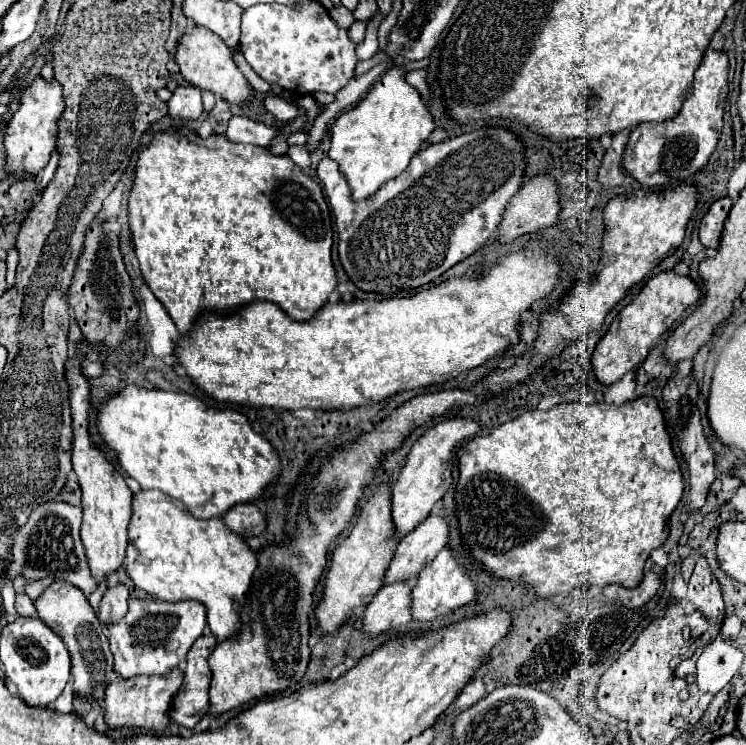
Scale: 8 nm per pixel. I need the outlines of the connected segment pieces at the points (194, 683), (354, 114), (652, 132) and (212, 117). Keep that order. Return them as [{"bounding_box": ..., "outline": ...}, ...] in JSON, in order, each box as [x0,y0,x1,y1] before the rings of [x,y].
[{"bounding_box":[170,633,216,727],"outline":[[[212,633],[202,635],[186,657],[184,681],[178,689],[170,717],[182,727],[194,727],[208,713],[208,687],[210,687],[210,665],[208,655],[216,647],[216,637]]]},{"bounding_box":[328,65,436,197],"outline":[[[392,65],[368,91],[368,95],[350,111],[344,111],[332,125],[332,147],[328,155],[346,175],[352,197],[370,197],[384,181],[398,177],[412,155],[422,149],[436,127],[436,119],[424,105],[418,89],[406,83],[408,71]]]},{"bounding_box":[622,49,728,189],"outline":[[[708,49],[702,65],[696,71],[692,95],[682,105],[680,113],[670,121],[642,123],[632,129],[630,143],[626,145],[624,151],[622,161],[624,169],[642,185],[654,189],[682,183],[686,177],[702,169],[720,141],[726,97],[728,97],[728,57],[722,51]]]},{"bounding_box":[208,99,232,135],"outline":[[[218,99],[214,109],[208,113],[208,123],[212,125],[212,133],[226,135],[226,125],[228,125],[230,117],[232,117],[230,105],[224,99]]]}]

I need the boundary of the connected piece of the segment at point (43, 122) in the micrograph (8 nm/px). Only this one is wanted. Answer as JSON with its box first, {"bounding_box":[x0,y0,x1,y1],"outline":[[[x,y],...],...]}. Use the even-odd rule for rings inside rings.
{"bounding_box":[4,77,64,179],"outline":[[[42,77],[34,79],[20,97],[20,109],[14,113],[6,127],[4,147],[6,147],[6,173],[16,179],[26,179],[38,175],[50,159],[50,153],[56,149],[58,119],[64,111],[64,99],[60,85],[46,83]]]}

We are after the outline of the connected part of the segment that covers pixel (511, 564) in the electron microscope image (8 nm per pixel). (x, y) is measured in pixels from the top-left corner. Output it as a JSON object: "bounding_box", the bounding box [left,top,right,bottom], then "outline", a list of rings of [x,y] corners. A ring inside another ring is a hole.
{"bounding_box":[456,397,684,599],"outline":[[[638,397],[622,405],[562,403],[548,411],[540,411],[540,409],[524,411],[520,417],[510,419],[502,423],[500,427],[496,427],[490,435],[470,439],[464,447],[458,449],[458,463],[460,463],[460,481],[456,485],[456,507],[458,507],[456,515],[460,519],[464,545],[470,547],[474,559],[482,563],[484,571],[504,577],[504,579],[512,579],[512,581],[526,581],[536,589],[538,597],[544,597],[544,599],[552,599],[559,594],[567,595],[574,587],[580,587],[580,585],[591,586],[589,599],[594,599],[594,597],[602,599],[603,589],[610,584],[624,585],[624,587],[640,585],[644,577],[644,563],[650,557],[650,553],[668,539],[670,515],[674,513],[684,493],[682,469],[672,449],[664,415],[654,397]]]}

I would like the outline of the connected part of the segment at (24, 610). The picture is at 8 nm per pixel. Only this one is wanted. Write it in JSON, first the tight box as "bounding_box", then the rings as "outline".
{"bounding_box":[16,597,36,617],"outline":[[[16,597],[16,611],[20,617],[36,617],[36,607],[30,597]]]}

